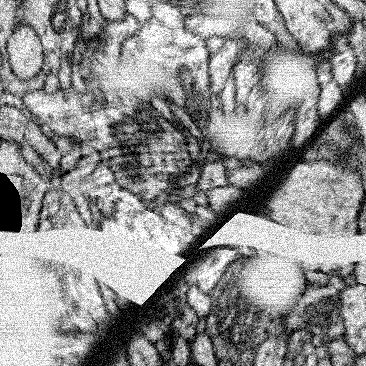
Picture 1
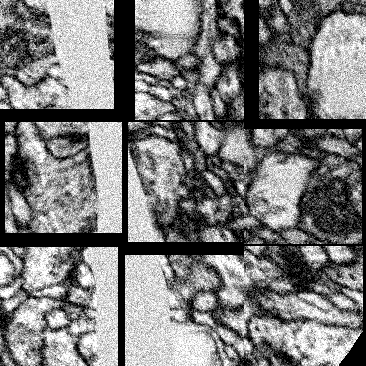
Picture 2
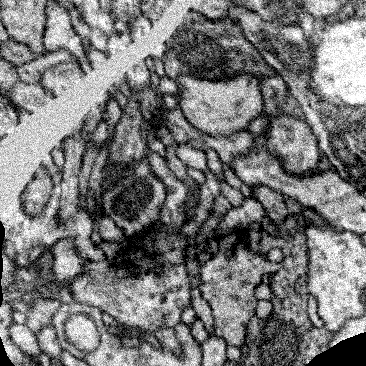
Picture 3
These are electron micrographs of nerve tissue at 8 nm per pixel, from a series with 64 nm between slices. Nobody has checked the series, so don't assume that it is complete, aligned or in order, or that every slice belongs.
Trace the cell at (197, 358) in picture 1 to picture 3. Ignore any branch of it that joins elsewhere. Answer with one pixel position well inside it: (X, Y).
(140, 28)

